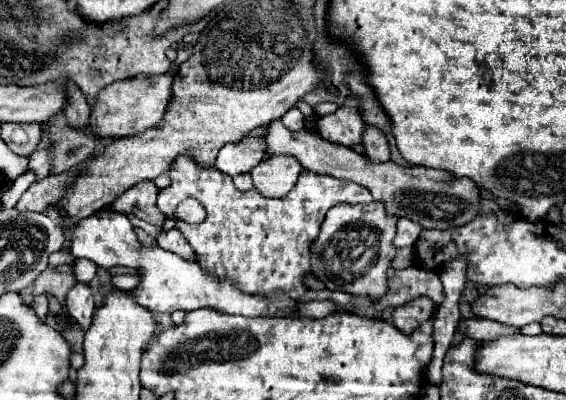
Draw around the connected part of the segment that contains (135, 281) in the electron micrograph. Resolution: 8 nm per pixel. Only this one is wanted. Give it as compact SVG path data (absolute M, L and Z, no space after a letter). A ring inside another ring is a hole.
M124 274L124 275L116 275L112 278L112 286L129 291L137 287L139 285L141 277L139 274Z

